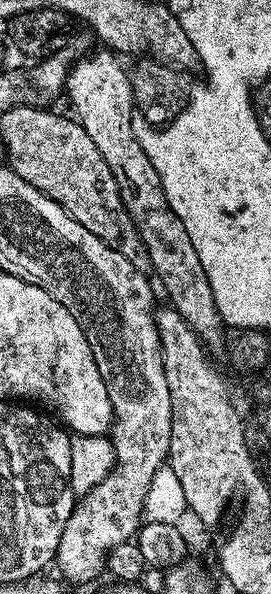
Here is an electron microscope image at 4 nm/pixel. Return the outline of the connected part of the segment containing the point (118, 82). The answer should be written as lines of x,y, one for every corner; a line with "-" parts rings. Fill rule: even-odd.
100,50
100,51
104,51
104,52
96,52
96,53
93,54
93,56
84,56
84,57
81,58
81,60
80,60
80,57
79,57
79,59
77,59
75,61
75,63
73,63
72,67
69,68
69,70
68,70
68,83
66,85
66,97
68,96
69,102
72,103
73,110
76,111
76,112
73,112
75,119
80,121
81,126
84,127
84,129
86,130
86,134
90,134
90,138
91,138
92,141
94,141
94,146
98,146
98,150
99,150
99,152
101,152
102,158
106,158
106,166
110,166
110,174
114,174
114,182
118,182
118,194
122,194
122,202
126,206
126,210
130,214
130,218
134,222
134,226
138,230
138,234
142,238
142,242
146,246
146,254
150,254
150,262
152,263
152,272
154,273
155,279
158,281
158,284
159,284
158,279
160,279
160,284
161,284
162,287
164,287
165,294
168,295
167,303
178,314
182,314
182,318
188,323
188,327
192,329
192,333
199,338
201,344
207,346
209,349
216,348
216,347
219,346
219,344
220,344
220,347
221,347
221,345
223,345
225,343
225,340
226,340
226,325
225,325
222,317
220,317
220,311
218,310
218,306
214,302
214,290
210,290
210,278
206,278
206,270
202,270
202,262
198,262
198,250
194,250
194,242
190,242
190,234
186,234
186,226
182,226
182,222
178,218
178,214
174,214
174,210
170,210
170,206
166,203
166,194
162,190
162,178
158,178
158,170
154,170
154,166
150,166
150,158
146,158
146,150
142,150
142,146
138,146
138,138
134,138
134,126
132,125
132,121
134,119
134,105
132,103
132,78
131,78
129,69
127,67
123,68
123,66
120,65
118,61
116,61
116,60
119,60
117,53
115,53
111,50

